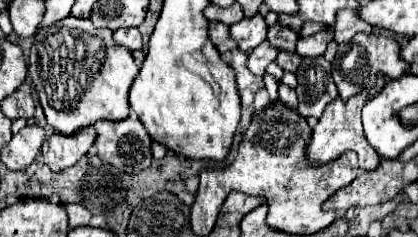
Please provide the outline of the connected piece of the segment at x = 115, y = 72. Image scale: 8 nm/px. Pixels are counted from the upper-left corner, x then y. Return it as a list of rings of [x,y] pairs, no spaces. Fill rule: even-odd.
[[[68,16],[36,32],[28,56],[28,76],[38,92],[48,124],[60,134],[74,134],[102,118],[128,118],[128,90],[138,76],[138,66],[134,64],[130,50],[112,40],[110,30],[96,30],[90,20],[82,22]],[[64,32],[70,36],[66,42]],[[90,60],[96,60],[96,66],[90,66]]]

